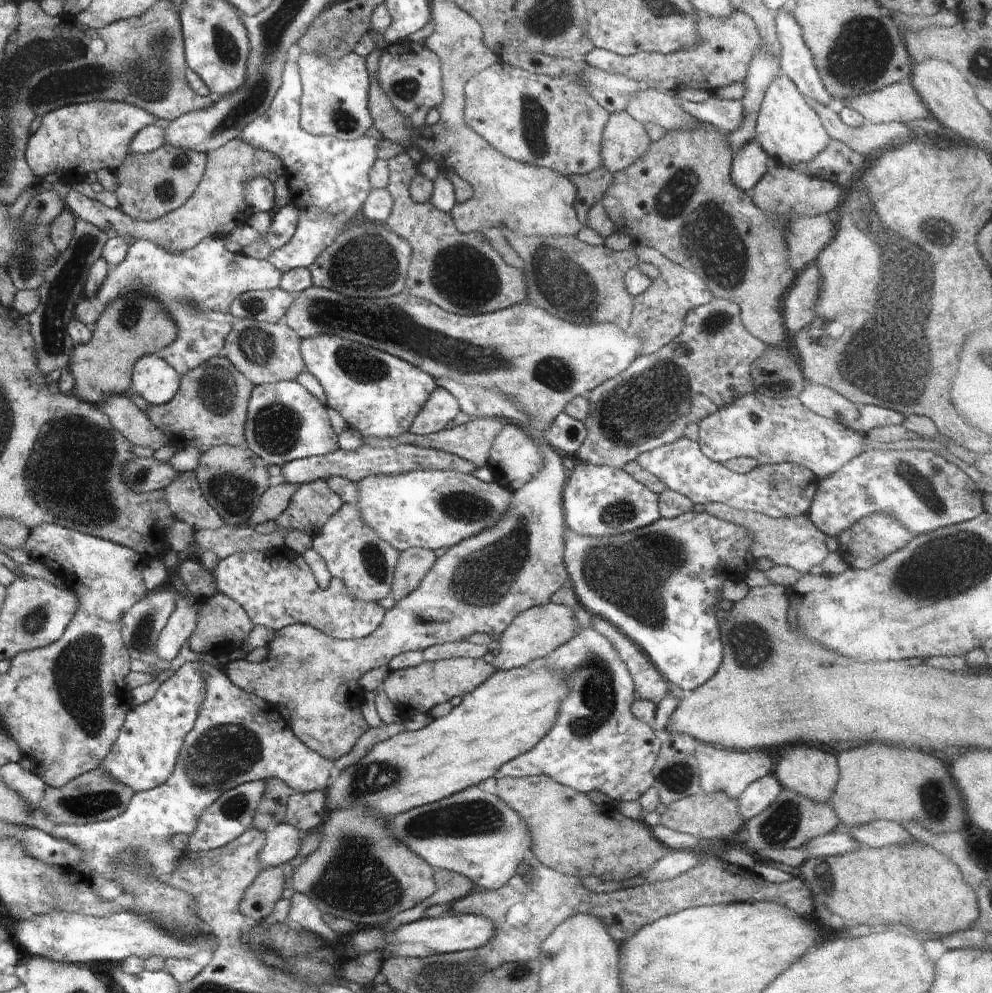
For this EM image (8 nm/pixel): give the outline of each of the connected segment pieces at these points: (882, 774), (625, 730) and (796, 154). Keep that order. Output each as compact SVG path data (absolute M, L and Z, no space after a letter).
M866 744L866 746L840 754L838 766L840 766L840 778L830 800L838 820L848 828L860 828L876 820L894 820L898 824L916 820L926 830L938 830L938 832L960 830L964 826L966 814L964 814L962 794L956 788L956 782L952 780L952 776L948 774L946 766L930 754L922 754L922 752L906 750L906 748L892 748L884 744Z
M579 626L578 634L572 636L572 640L556 648L546 658L532 662L526 667L536 668L540 663L554 666L556 670L560 670L560 674L568 674L570 692L566 700L562 700L560 704L560 714L552 730L532 750L502 764L495 778L546 775L578 792L589 793L592 790L592 792L606 794L612 799L612 804L638 801L638 798L653 786L652 768L660 752L661 740L651 726L632 716L631 706L637 699L636 690L634 690L632 676L624 666L624 662L620 660L614 644L595 628Z
M782 72L774 77L764 93L755 124L755 134L760 146L774 160L774 164L787 169L792 164L802 164L818 156L831 139L810 103Z

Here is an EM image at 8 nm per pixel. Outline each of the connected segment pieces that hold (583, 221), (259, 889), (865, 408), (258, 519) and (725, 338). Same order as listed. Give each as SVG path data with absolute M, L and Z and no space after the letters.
M602 167L596 168L590 174L570 176L569 179L576 186L574 208L577 219L580 227L586 227L588 224L588 211L592 206L596 205L598 200L602 198L602 194L608 190L608 186L612 184L614 176L606 167Z
M280 865L260 871L240 904L240 911L250 922L262 922L274 912L274 904L282 898L282 892L287 887L288 872L285 866Z
M861 405L859 408L860 416L854 420L849 428L866 436L874 428L883 426L900 426L906 416L896 412L896 410L881 407L880 405Z
M282 482L276 484L276 486L270 485L261 496L260 504L252 512L248 520L249 526L253 527L274 521L284 514L284 510L288 508L288 502L290 502L290 498L294 496L296 490L298 490L298 486L288 484L288 482Z
M713 297L710 302L698 306L698 308L692 308L686 318L684 318L684 328L678 336L675 336L668 344L665 344L662 348L655 350L654 352L646 355L641 355L636 358L626 370L620 372L616 376L605 380L602 384L593 388L586 397L589 404L589 415L586 420L583 420L584 426L586 426L586 438L584 442L580 445L577 452L574 454L576 460L581 462L586 462L588 464L598 464L598 466L610 466L616 468L616 470L623 469L628 462L632 462L635 458L638 458L638 454L644 454L644 452L650 452L655 448L660 448L660 446L666 446L678 438L684 437L684 431L690 426L690 424L700 424L700 420L704 420L706 416L712 416L716 414L718 410L730 406L734 400L738 400L740 396L744 394L754 394L756 393L754 386L754 381L750 380L750 368L752 368L752 363L757 361L759 357L765 351L766 344L761 340L758 340L755 336L752 336L745 328L741 322L740 308L737 304L734 304L731 300L724 300L723 298Z

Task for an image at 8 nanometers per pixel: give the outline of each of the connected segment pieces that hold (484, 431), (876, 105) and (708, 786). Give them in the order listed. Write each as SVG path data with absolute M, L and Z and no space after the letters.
M471 417L470 421L445 428L430 435L415 435L410 432L396 437L396 445L416 445L419 447L433 448L447 453L455 454L460 458L473 462L477 467L487 465L490 449L500 430L504 428L504 420L499 418Z
M892 84L866 94L856 94L850 100L840 100L845 107L859 112L866 121L878 123L909 123L921 118L933 118L910 84Z
M700 742L696 746L695 757L700 770L700 790L724 792L728 798L738 798L749 784L766 776L774 764L768 752L742 752Z

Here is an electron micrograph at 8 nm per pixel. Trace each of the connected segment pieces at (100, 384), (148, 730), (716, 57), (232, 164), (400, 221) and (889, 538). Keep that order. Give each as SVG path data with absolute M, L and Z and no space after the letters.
M131 290L112 300L92 330L88 344L74 345L68 369L73 374L73 394L80 400L99 405L108 396L128 392L128 380L134 378L132 368L143 356L157 355L176 340L178 328L170 314L159 304L160 298Z
M198 661L186 662L170 678L160 684L154 697L127 712L114 749L100 764L114 780L138 793L164 784L176 764L185 736L192 730L198 710L204 702L206 682Z
M737 10L730 18L714 18L699 13L696 30L700 34L700 44L668 54L642 52L622 56L604 49L593 48L582 59L590 66L598 67L604 72L624 74L644 86L671 94L681 88L702 89L711 93L716 88L742 82L745 79L750 60L758 50L761 40L758 28L748 14Z
M240 138L232 139L216 150L207 153L204 176L200 179L196 190L188 200L167 216L153 220L143 221L133 219L120 208L111 209L99 201L95 201L86 194L81 194L71 185L68 194L63 198L66 208L73 214L100 228L107 238L120 237L131 243L137 240L152 241L162 246L168 252L184 252L196 246L204 237L227 236L237 227L249 226L249 221L255 214L254 210L244 202L244 188L250 180L258 176L268 176L270 173L280 172L282 166L278 158L266 150L252 148Z
M406 152L399 153L387 159L389 170L388 184L386 188L393 198L393 209L384 224L396 236L404 238L411 246L411 260L406 277L406 292L412 296L423 298L433 302L446 312L457 315L479 315L504 310L515 304L520 304L528 296L528 286L524 274L518 268L514 268L490 246L490 242L482 233L462 233L458 230L453 216L450 213L441 212L435 208L431 201L417 203L410 196L410 184L419 173L417 165Z
M870 514L866 518L854 522L848 530L844 530L838 537L838 553L845 562L854 569L867 569L873 564L884 560L886 556L896 552L898 549L904 548L913 534L910 530L906 530L898 520L894 520L888 514Z

